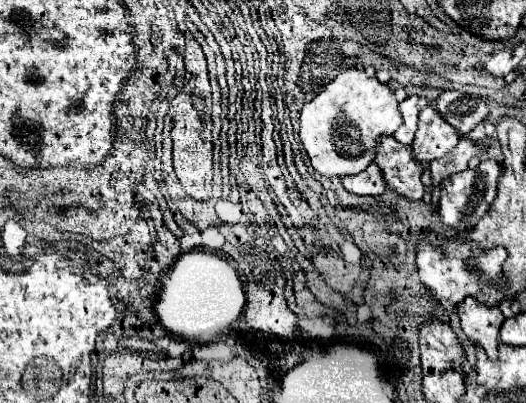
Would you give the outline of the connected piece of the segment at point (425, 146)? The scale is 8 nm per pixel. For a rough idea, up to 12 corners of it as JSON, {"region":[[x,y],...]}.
{"region":[[432,105],[420,111],[414,157],[430,163],[458,143]]}

